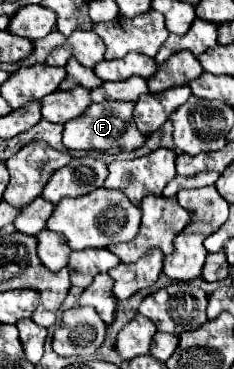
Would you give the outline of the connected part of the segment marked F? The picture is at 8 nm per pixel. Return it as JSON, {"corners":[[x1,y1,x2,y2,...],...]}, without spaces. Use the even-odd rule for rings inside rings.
{"corners":[[103,101,93,103,81,117,65,123,63,131,63,145,67,149,93,149,99,153,121,153,121,151,135,151,145,143,145,135,137,129,133,121,133,107,135,103,123,101]]}

